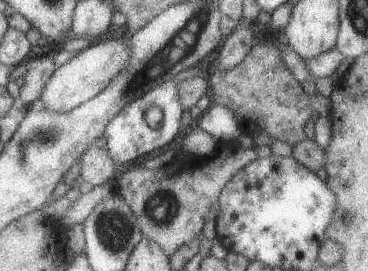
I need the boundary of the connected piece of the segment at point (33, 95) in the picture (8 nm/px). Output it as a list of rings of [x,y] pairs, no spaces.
[[[41,55],[38,60],[37,67],[33,67],[26,73],[20,88],[19,97],[27,105],[37,106],[39,102],[41,103],[41,95],[58,68],[55,61],[52,58],[48,59],[45,55]]]

